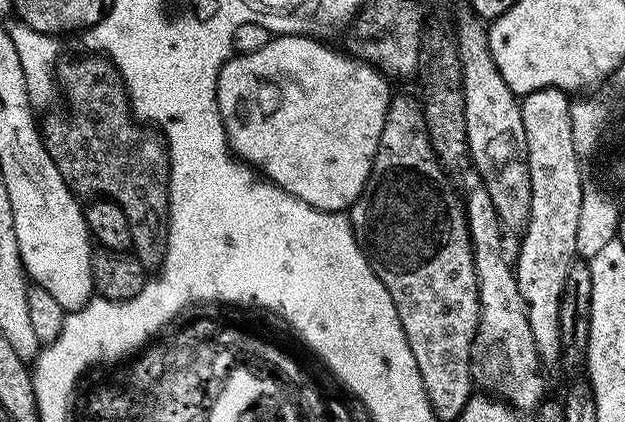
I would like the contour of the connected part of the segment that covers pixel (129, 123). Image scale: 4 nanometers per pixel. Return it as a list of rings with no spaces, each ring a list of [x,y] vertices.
[[[85,55],[79,61],[69,61],[56,70],[55,77],[65,88],[65,105],[69,114],[56,122],[53,119],[44,121],[43,136],[45,146],[59,167],[59,175],[74,194],[82,195],[90,189],[93,195],[109,198],[123,207],[127,223],[131,227],[133,243],[132,252],[137,252],[136,260],[145,267],[160,266],[165,255],[165,244],[168,239],[169,219],[169,151],[167,142],[156,128],[145,123],[138,123],[129,107],[129,94],[117,75],[113,62],[104,55]]]

